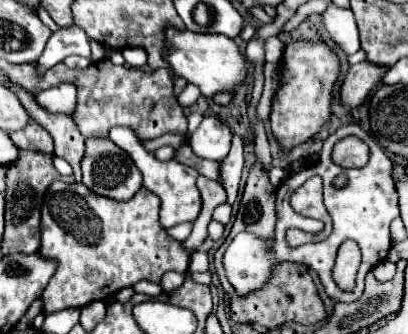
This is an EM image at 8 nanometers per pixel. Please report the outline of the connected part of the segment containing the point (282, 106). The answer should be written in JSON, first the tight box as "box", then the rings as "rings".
{"box":[271,42,339,150],"rings":[[[293,42],[285,48],[283,54],[283,68],[285,78],[283,86],[275,94],[273,100],[273,112],[271,112],[271,130],[279,144],[285,150],[295,148],[297,144],[313,138],[321,126],[331,116],[331,90],[333,82],[339,74],[339,60],[337,56],[323,44],[307,44],[307,42]]]}

